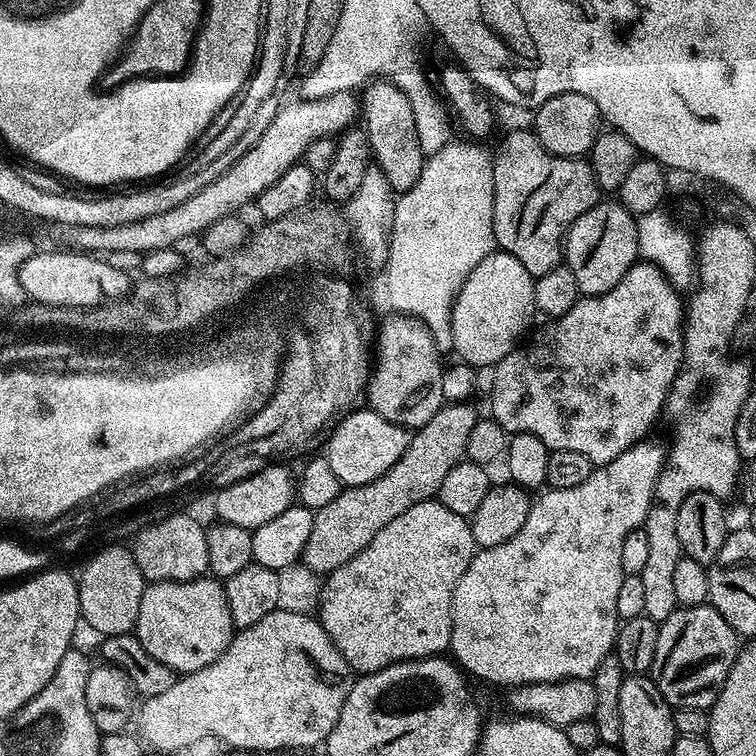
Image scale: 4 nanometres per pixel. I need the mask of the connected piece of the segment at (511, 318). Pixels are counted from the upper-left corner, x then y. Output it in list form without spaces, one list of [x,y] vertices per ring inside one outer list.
[[[494,251],[475,267],[460,288],[459,297],[466,298],[466,305],[463,302],[459,303],[452,311],[450,344],[451,347],[454,346],[459,355],[457,357],[463,363],[475,368],[482,368],[482,366],[490,368],[517,347],[523,339],[522,334],[527,330],[532,318],[536,316],[534,284],[534,277],[508,252]]]

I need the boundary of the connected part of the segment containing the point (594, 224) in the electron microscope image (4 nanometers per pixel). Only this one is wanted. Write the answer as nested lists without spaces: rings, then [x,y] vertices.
[[[601,202],[586,210],[586,214],[570,226],[564,237],[562,260],[574,274],[581,297],[586,297],[601,296],[614,290],[614,286],[618,286],[632,265],[637,263],[639,255],[636,217],[618,202]]]

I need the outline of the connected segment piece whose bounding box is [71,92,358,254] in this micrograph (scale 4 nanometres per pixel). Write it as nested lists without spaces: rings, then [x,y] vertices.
[[[339,92],[338,94],[330,94],[330,98],[297,99],[296,104],[285,103],[274,118],[274,122],[270,122],[266,134],[262,134],[262,138],[258,138],[258,146],[254,146],[242,158],[238,158],[238,162],[234,162],[234,166],[230,166],[230,170],[226,170],[226,174],[214,178],[214,182],[210,182],[210,186],[202,186],[202,190],[198,190],[198,194],[194,194],[194,198],[186,198],[186,202],[182,202],[182,206],[174,206],[174,210],[165,210],[162,214],[154,214],[153,217],[146,218],[142,222],[128,222],[126,226],[82,226],[71,233],[72,240],[76,243],[73,245],[90,254],[107,254],[114,250],[134,250],[147,254],[154,250],[176,248],[179,245],[179,240],[188,240],[191,236],[199,237],[210,226],[214,226],[214,222],[227,216],[237,215],[241,211],[239,208],[244,208],[247,204],[249,207],[257,196],[261,196],[270,186],[274,186],[274,182],[278,182],[278,178],[282,178],[282,174],[286,174],[286,170],[290,170],[295,164],[299,164],[305,159],[307,148],[316,139],[335,137],[353,127],[358,120],[358,100],[357,97],[356,100],[354,97],[352,92]]]

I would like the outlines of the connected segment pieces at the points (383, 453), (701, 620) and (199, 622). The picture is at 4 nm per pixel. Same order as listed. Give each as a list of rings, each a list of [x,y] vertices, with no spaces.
[[[352,410],[340,420],[342,421],[341,424],[333,430],[332,437],[328,440],[328,452],[326,451],[326,459],[330,462],[330,470],[334,470],[334,474],[338,474],[341,485],[350,488],[362,486],[366,482],[386,474],[386,470],[390,470],[390,466],[394,466],[402,458],[410,439],[409,433],[399,424],[390,422],[371,410],[358,411],[360,410]]]
[[[711,603],[699,604],[693,608],[677,607],[670,614],[670,618],[666,618],[660,624],[658,650],[654,650],[654,662],[650,672],[662,698],[666,698],[666,702],[672,709],[703,708],[708,710],[716,701],[720,687],[726,682],[730,674],[730,666],[734,666],[736,655],[740,653],[741,647],[741,637],[732,629],[730,622],[726,622],[726,618],[718,614],[718,610],[712,607]]]
[[[216,578],[198,580],[158,580],[149,583],[142,594],[142,606],[138,606],[138,618],[134,635],[146,646],[146,650],[163,664],[169,664],[177,673],[187,674],[210,666],[226,650],[234,635],[232,614],[223,583]]]

